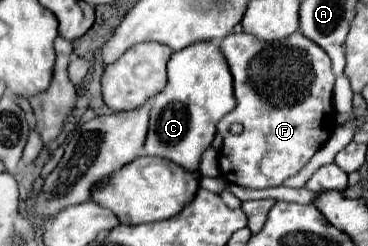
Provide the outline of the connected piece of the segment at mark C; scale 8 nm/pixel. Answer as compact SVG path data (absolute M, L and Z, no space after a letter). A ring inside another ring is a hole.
M198 41L198 45L174 51L168 61L166 89L152 103L144 155L164 157L186 169L198 169L202 151L216 135L216 123L234 107L232 73L216 43Z

